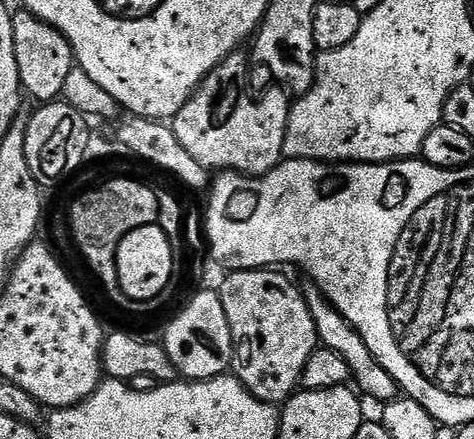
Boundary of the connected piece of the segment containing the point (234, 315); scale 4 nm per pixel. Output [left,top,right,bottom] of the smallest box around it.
[217,269,319,405]

